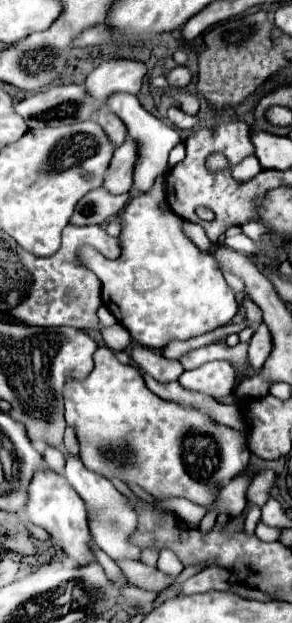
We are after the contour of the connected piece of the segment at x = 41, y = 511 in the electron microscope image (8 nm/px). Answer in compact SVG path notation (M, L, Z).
M52 470L38 472L28 488L28 504L26 504L26 518L46 528L46 532L52 536L52 540L58 540L62 552L74 560L76 564L90 564L94 560L92 556L92 536L88 530L88 516L86 506L82 498L70 488L68 480Z

